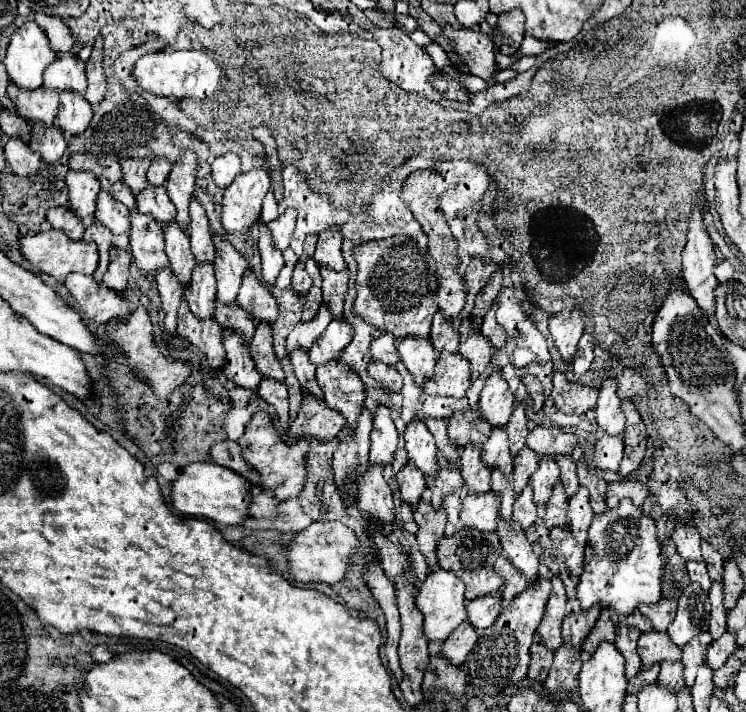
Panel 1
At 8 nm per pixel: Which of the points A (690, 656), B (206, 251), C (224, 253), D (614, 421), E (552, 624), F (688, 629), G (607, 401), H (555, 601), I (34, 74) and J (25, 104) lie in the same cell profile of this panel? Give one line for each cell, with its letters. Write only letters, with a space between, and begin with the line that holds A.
A
B
C
D G
E H
F
I
J

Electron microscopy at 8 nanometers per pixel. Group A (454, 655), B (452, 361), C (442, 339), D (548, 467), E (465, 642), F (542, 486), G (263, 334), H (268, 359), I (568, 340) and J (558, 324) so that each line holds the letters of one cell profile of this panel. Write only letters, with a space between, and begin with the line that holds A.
A E
B
C
D F
G H
I J

